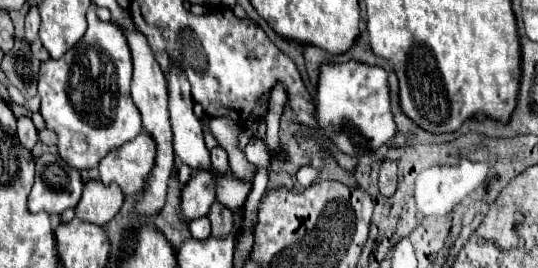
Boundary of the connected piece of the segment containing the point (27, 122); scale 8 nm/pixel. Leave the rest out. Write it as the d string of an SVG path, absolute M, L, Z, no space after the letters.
M22 116L18 118L18 140L22 142L22 146L26 146L28 150L32 150L32 146L38 140L38 130L34 128L30 116Z

